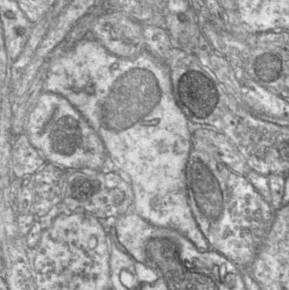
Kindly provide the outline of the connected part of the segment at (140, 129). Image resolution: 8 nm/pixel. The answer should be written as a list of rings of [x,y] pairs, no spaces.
[[[88,36],[77,42],[70,49],[54,50],[53,55],[48,60],[47,76],[44,81],[44,91],[59,94],[65,97],[86,119],[89,125],[96,131],[102,139],[108,158],[119,169],[119,173],[124,175],[129,181],[133,194],[133,210],[142,219],[149,224],[160,227],[169,228],[178,231],[180,234],[190,240],[194,246],[200,251],[212,250],[208,241],[199,229],[194,216],[192,214],[186,188],[186,166],[189,159],[190,151],[192,149],[192,132],[186,115],[178,106],[174,94],[169,68],[153,56],[150,52],[144,49],[139,55],[134,58],[122,58],[111,54],[98,40],[94,37]]]

